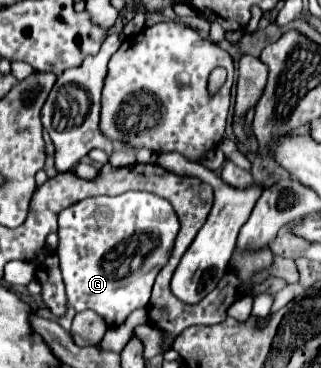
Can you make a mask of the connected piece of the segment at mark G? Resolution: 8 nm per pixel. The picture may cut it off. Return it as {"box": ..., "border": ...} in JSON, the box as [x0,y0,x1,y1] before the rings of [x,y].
{"box":[58,192,178,328],"border":[[[146,192],[84,198],[60,212],[58,256],[68,306],[76,312],[94,310],[114,328],[136,310],[148,306],[160,268],[168,262],[178,218],[164,198]]]}

